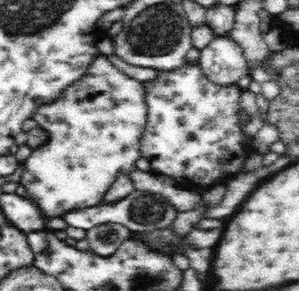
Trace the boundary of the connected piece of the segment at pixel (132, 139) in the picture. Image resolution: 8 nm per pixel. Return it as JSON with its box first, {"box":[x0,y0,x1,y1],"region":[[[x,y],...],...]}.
{"box":[19,55,148,218],"region":[[[98,55],[88,67],[88,70],[86,70],[77,81],[74,81],[72,85],[67,86],[67,88],[64,89],[55,100],[46,105],[40,106],[31,115],[33,120],[36,121],[37,126],[42,128],[42,130],[46,131],[46,134],[48,134],[48,141],[37,148],[33,148],[30,156],[22,162],[24,171],[22,171],[19,184],[27,189],[27,197],[29,197],[47,217],[62,218],[62,215],[66,215],[68,211],[100,205],[102,199],[104,199],[106,191],[108,191],[108,189],[111,188],[111,185],[115,183],[116,178],[128,174],[135,169],[136,160],[139,160],[140,156],[142,156],[140,142],[143,138],[144,131],[147,128],[147,92],[148,90],[142,82],[130,78],[123,72],[120,72],[114,65],[112,65],[112,63],[110,63],[110,61],[108,61],[108,57]]]}

